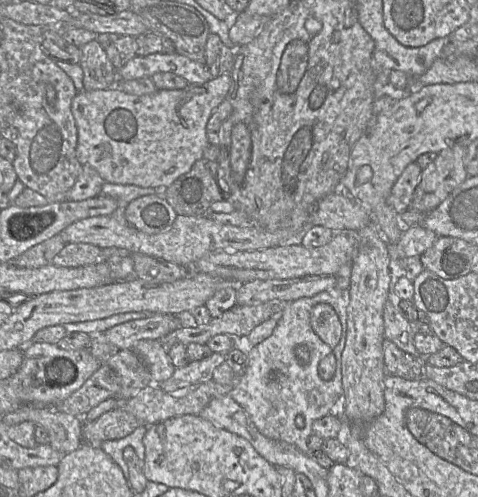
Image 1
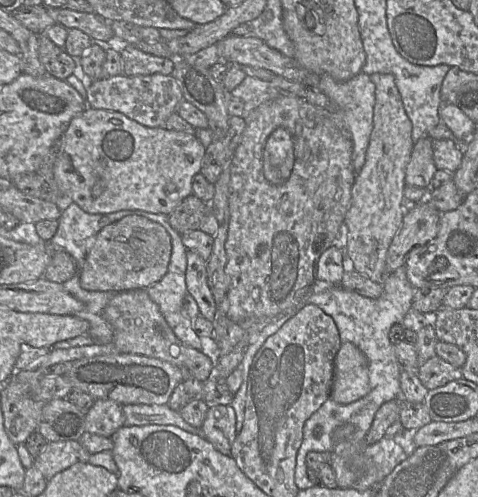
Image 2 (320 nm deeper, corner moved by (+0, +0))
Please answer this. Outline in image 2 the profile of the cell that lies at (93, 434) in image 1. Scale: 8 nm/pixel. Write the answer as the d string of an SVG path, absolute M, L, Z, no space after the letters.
M76 440L48 442L34 459L34 466L50 480L76 463L88 462L91 454Z

